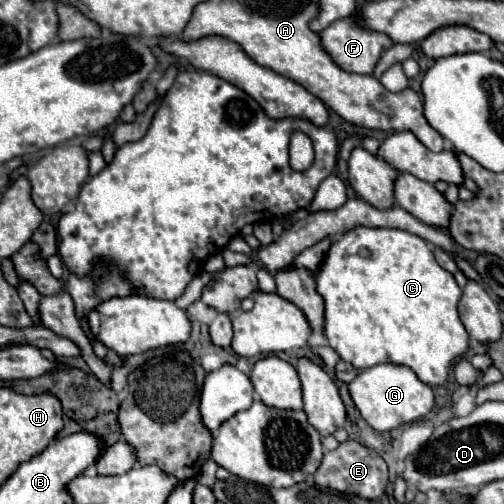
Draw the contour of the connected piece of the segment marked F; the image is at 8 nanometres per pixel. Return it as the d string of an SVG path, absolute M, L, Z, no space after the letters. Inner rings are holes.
M354 16L336 20L322 30L320 44L342 70L354 74L370 74L380 52L392 46L388 36L362 28Z

